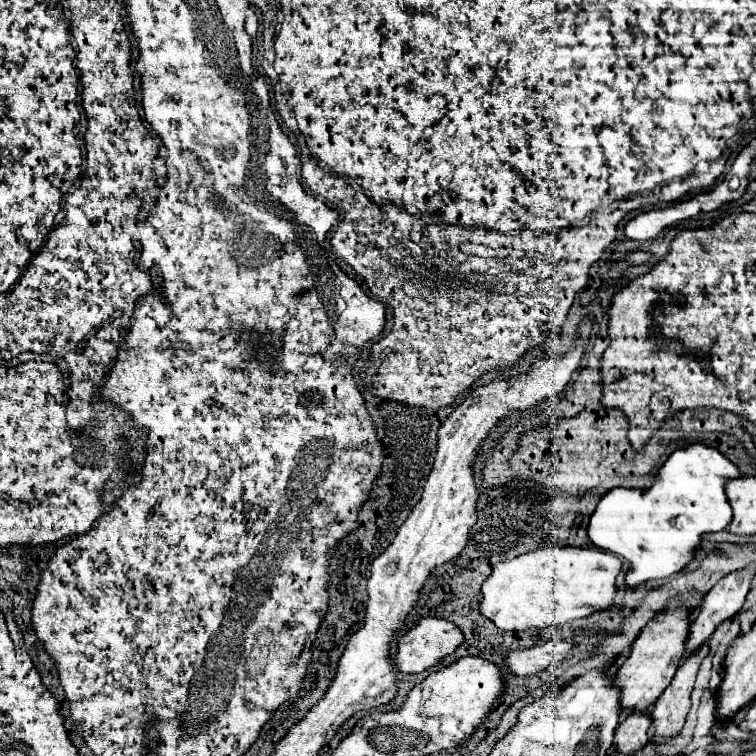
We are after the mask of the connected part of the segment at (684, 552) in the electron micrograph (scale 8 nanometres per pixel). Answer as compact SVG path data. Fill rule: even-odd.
M696 443L696 445L688 445L684 449L676 449L666 459L666 463L656 471L654 485L650 489L646 489L646 493L640 489L614 487L606 495L602 495L600 503L596 505L596 509L590 517L588 537L596 547L616 553L630 563L630 569L626 573L628 587L636 587L648 579L668 577L668 575L684 569L690 563L694 549L700 545L702 533L726 529L726 525L732 519L732 507L724 493L724 481L728 477L738 477L738 475L740 475L740 471L736 469L736 465L714 447Z

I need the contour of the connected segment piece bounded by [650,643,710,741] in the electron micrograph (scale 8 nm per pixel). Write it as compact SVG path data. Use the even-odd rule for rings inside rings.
M706 643L706 645L702 645L702 649L698 649L698 653L692 653L690 657L686 657L682 667L676 671L672 683L666 687L666 691L658 697L658 701L650 709L654 741L680 733L680 729L686 721L686 715L690 711L690 693L694 687L698 667L700 667L702 659L708 655L708 651L710 651L710 647Z

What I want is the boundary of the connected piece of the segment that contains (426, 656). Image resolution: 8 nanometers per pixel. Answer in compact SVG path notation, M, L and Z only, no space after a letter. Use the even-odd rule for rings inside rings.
M420 617L416 625L398 639L394 663L402 673L420 673L452 653L462 639L464 637L454 623Z

